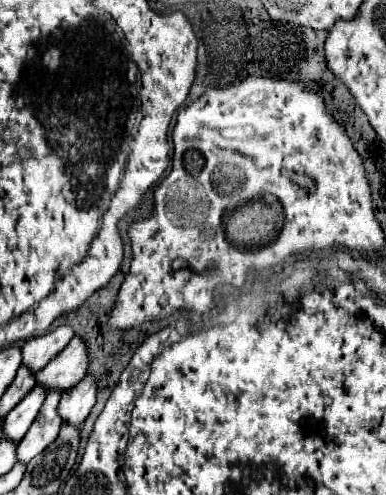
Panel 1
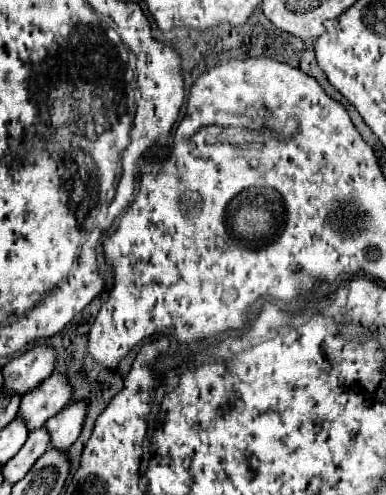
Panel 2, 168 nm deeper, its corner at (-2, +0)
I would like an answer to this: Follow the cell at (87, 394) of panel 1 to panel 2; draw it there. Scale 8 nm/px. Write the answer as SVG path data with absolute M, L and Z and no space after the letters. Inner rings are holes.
M83 401L79 405L67 405L55 417L47 419L45 429L51 437L51 447L67 451L79 437L83 425Z

